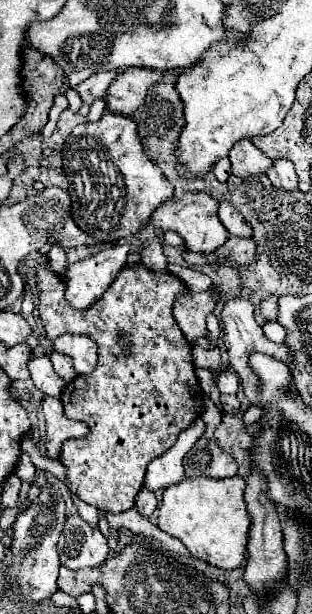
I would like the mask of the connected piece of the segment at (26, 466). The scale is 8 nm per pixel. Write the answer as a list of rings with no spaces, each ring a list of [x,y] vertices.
[[[24,452],[19,457],[16,474],[22,481],[26,481],[30,485],[33,484],[36,467],[32,464],[30,457]]]

